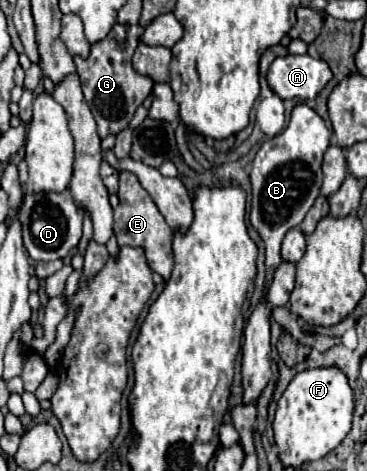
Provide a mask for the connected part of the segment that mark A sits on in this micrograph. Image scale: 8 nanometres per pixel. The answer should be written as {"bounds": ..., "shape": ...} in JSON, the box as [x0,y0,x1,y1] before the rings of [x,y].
{"bounds":[267,54,331,100],"shape":[[[309,54],[303,56],[285,56],[275,58],[269,66],[267,82],[271,90],[283,98],[301,98],[309,100],[315,98],[325,84],[331,80],[331,70],[325,60],[311,58]]]}

